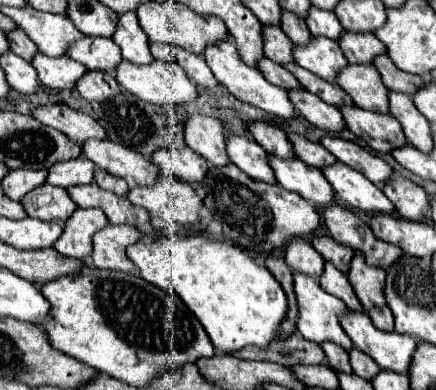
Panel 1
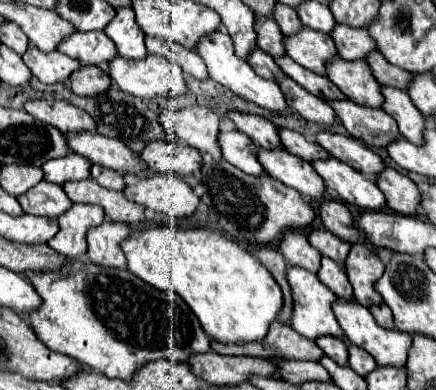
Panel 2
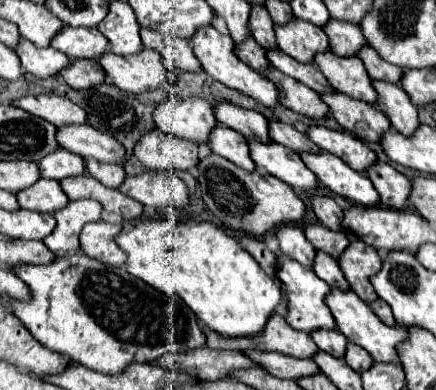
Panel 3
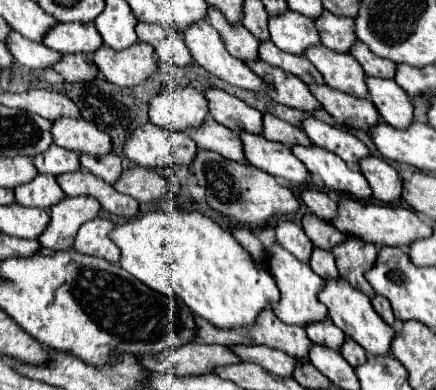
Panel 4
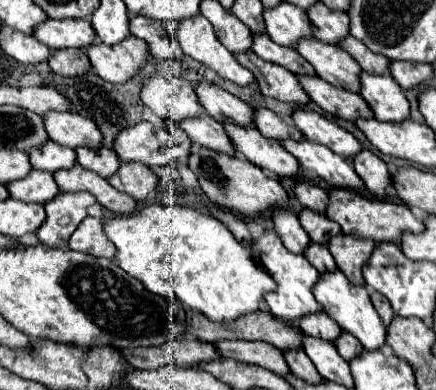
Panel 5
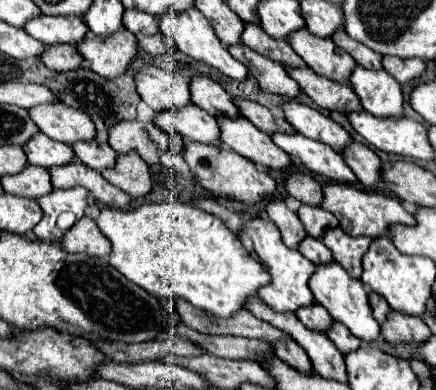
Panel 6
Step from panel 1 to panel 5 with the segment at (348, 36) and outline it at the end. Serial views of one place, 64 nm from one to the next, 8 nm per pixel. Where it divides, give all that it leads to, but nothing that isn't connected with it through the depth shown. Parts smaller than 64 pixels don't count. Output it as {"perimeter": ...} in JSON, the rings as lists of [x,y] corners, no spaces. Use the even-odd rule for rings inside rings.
{"perimeter":[[[322,2],[316,4],[316,8],[312,8],[312,12],[308,12],[308,18],[312,20],[314,38],[322,40],[324,44],[340,46],[344,36],[348,38],[348,34],[350,34],[350,18],[346,16],[346,12],[330,10]]]}

